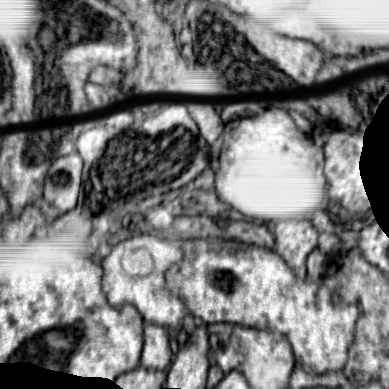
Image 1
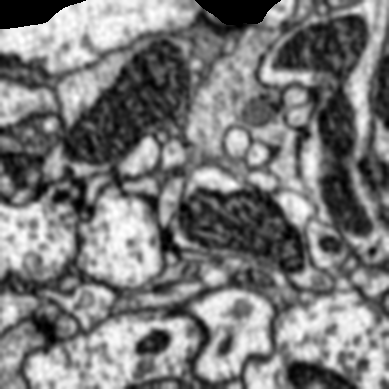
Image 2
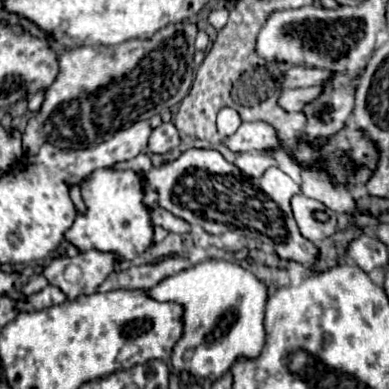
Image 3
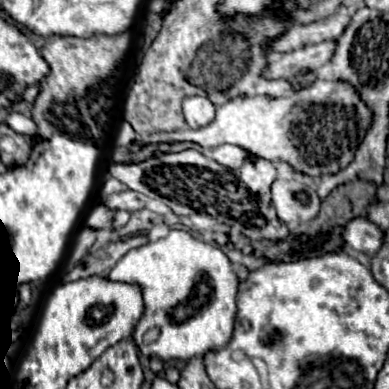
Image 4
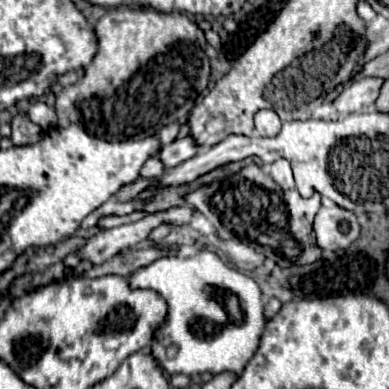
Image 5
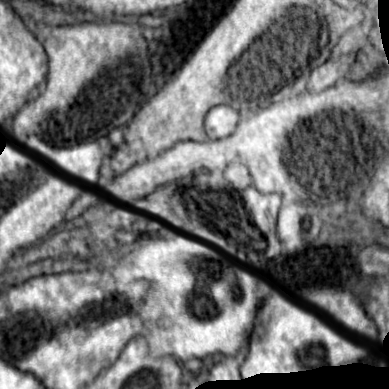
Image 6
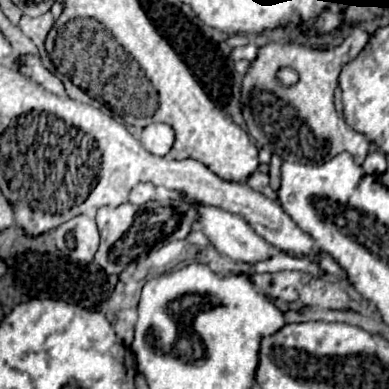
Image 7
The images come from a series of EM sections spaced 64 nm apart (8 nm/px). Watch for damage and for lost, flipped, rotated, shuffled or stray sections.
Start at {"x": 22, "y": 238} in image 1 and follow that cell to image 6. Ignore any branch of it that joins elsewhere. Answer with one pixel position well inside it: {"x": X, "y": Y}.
{"x": 376, "y": 261}

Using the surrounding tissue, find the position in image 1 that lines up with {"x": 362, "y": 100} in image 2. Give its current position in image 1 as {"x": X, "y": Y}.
{"x": 22, "y": 76}

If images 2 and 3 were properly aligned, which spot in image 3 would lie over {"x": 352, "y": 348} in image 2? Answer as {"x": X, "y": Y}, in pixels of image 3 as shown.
{"x": 358, "y": 335}

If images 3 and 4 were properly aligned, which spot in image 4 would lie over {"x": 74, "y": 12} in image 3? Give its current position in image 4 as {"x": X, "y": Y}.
{"x": 39, "y": 8}

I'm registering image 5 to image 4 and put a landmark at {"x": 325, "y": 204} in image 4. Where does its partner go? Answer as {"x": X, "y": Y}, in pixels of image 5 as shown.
{"x": 365, "y": 230}

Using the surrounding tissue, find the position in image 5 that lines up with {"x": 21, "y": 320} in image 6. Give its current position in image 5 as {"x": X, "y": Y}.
{"x": 29, "y": 332}

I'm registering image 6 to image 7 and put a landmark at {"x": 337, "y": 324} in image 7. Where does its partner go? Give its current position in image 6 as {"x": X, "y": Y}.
{"x": 51, "y": 275}

